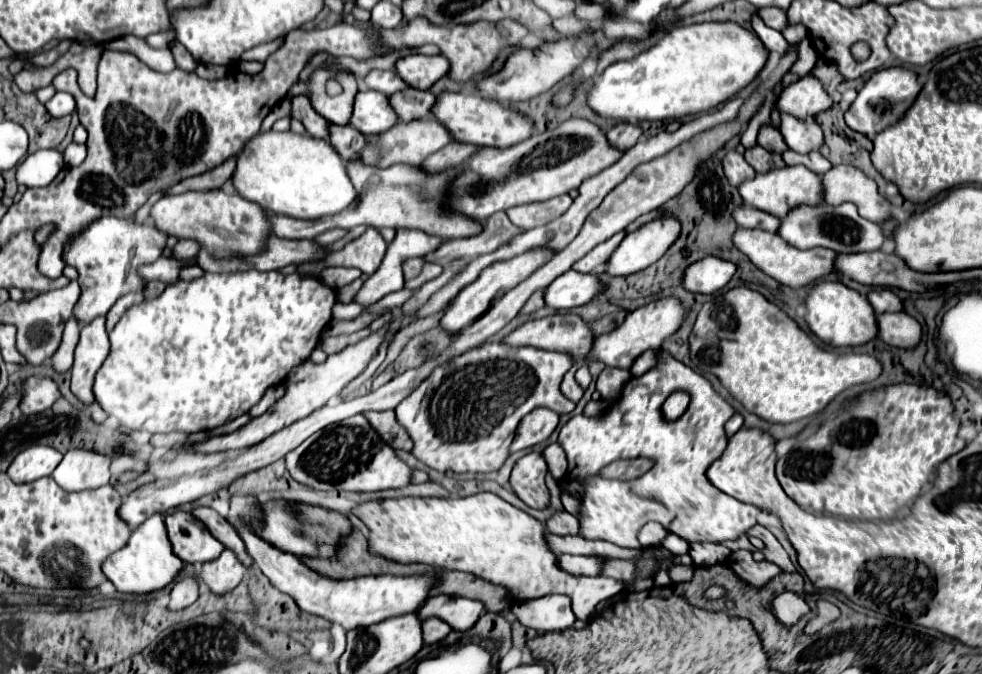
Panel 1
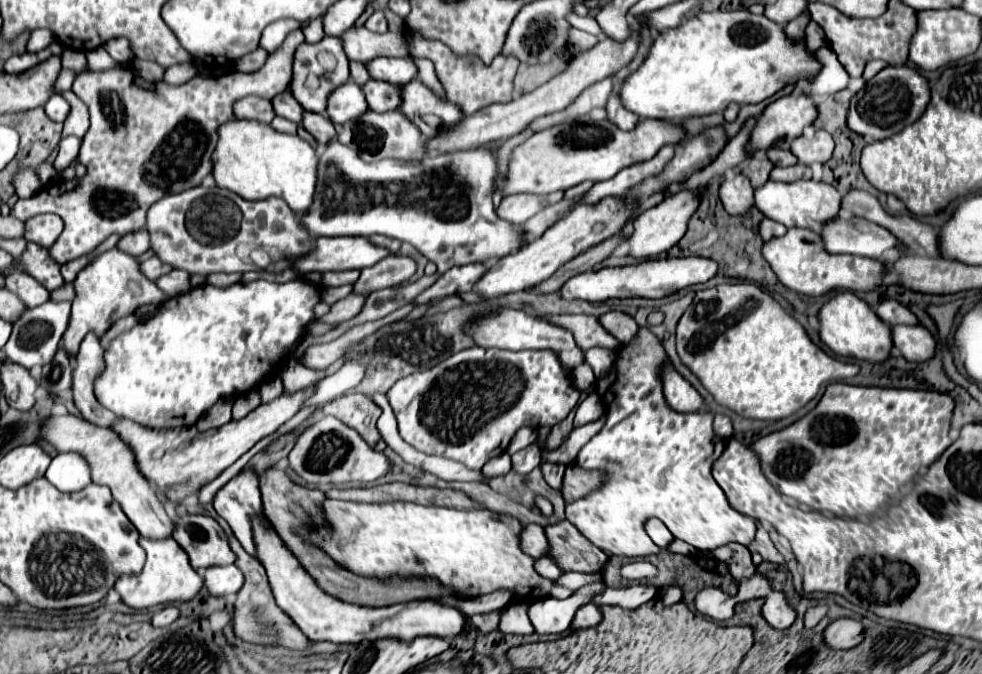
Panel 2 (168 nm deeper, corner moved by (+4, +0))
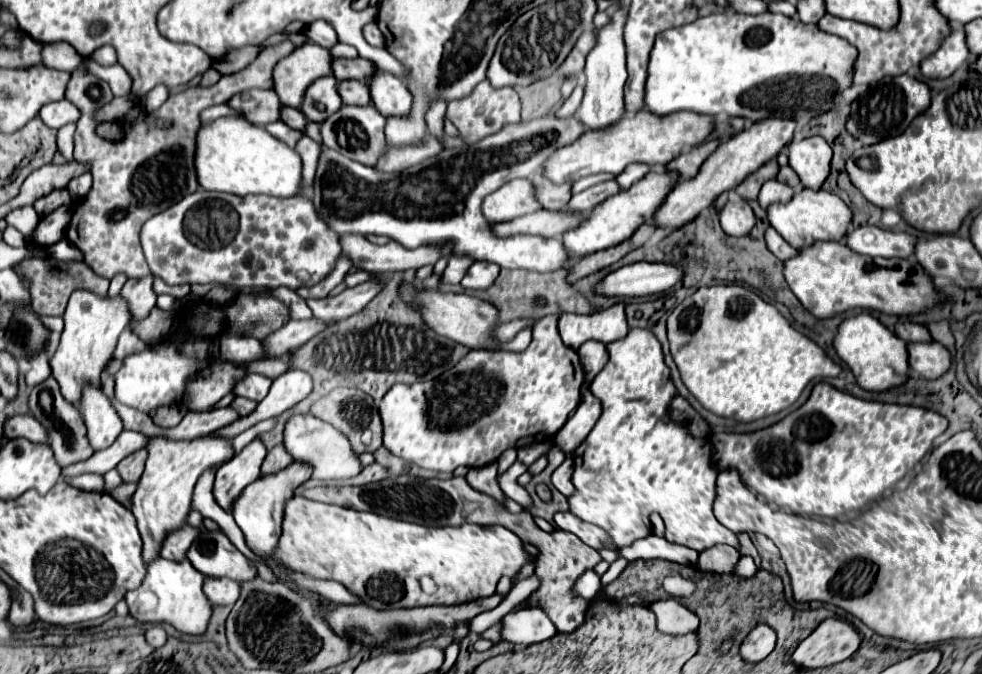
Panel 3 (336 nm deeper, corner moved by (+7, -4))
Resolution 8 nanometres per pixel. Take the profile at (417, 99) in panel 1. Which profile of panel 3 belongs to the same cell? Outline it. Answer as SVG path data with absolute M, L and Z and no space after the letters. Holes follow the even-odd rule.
M341 81L339 93L347 105L371 105L373 103L369 85L363 81Z

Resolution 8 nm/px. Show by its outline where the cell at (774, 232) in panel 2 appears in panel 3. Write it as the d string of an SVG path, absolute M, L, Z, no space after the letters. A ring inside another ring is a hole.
M769 227L769 229L765 231L765 241L767 241L769 251L771 251L775 257L779 257L781 261L785 261L785 259L789 259L789 257L793 257L793 255L797 253L773 227Z

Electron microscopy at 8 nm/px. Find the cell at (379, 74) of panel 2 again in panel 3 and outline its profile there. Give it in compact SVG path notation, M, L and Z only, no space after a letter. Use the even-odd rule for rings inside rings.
M335 59L333 61L333 75L339 81L345 79L359 79L359 81L369 81L377 73L377 65L373 65L367 59Z

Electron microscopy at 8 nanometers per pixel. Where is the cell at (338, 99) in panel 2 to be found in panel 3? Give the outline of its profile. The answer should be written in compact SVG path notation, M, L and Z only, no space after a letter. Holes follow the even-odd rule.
M333 75L317 79L309 91L305 93L301 111L309 121L325 121L329 115L341 109L341 95L337 91L339 81L333 79Z

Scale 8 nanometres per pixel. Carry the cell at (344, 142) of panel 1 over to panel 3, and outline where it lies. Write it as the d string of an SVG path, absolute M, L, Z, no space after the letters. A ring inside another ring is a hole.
M283 107L281 109L281 121L287 123L289 127L297 129L297 131L303 131L305 133L305 127L307 127L307 119L305 115L301 115L299 109L293 109L293 107Z

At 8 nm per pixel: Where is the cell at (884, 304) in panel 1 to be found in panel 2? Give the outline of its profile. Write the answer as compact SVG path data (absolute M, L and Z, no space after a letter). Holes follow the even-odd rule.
M882 301L876 315L888 325L918 325L916 315L898 301Z

